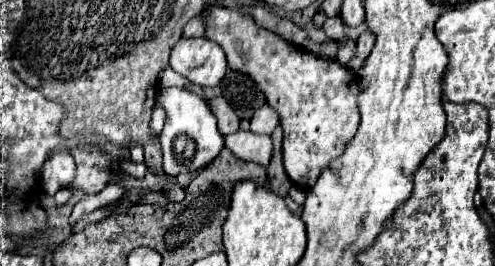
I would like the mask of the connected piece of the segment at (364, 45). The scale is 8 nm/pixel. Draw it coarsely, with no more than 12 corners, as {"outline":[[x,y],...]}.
{"outline":[[369,30],[359,34],[355,58],[349,62],[353,72],[365,64],[375,36]]}

